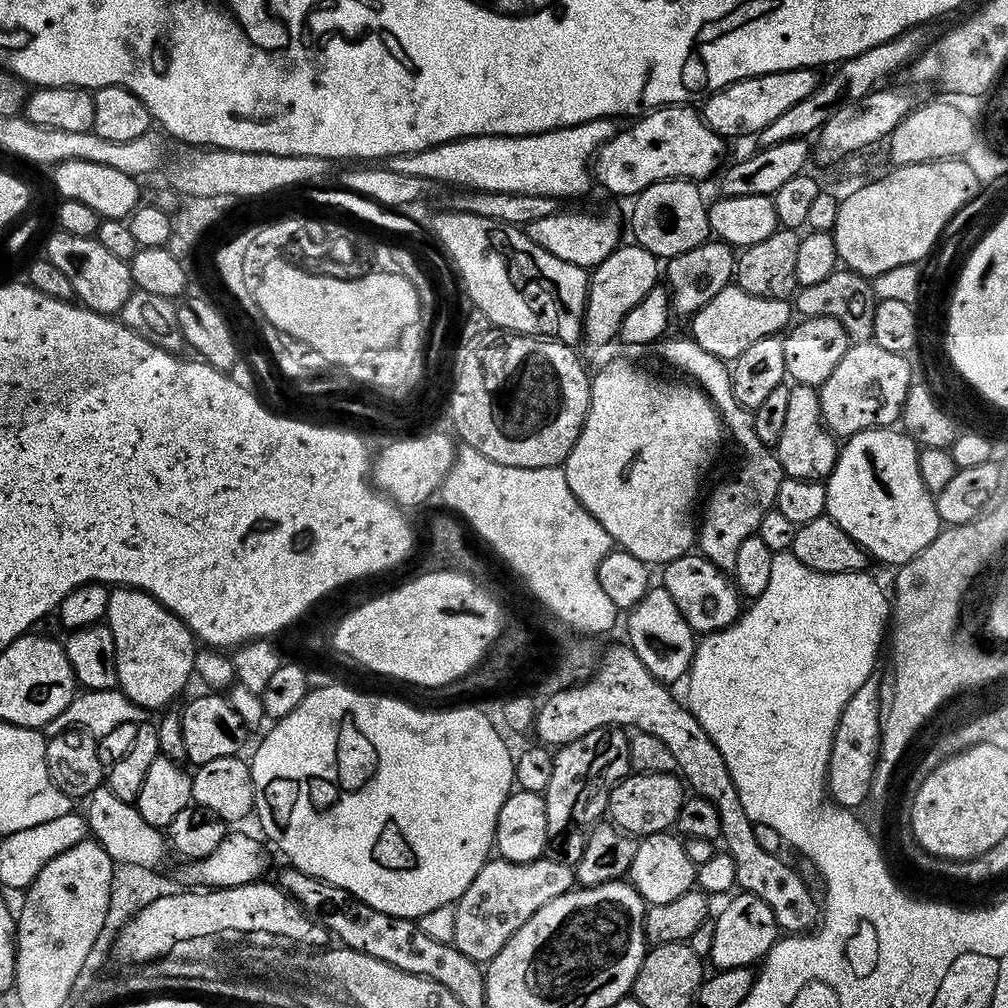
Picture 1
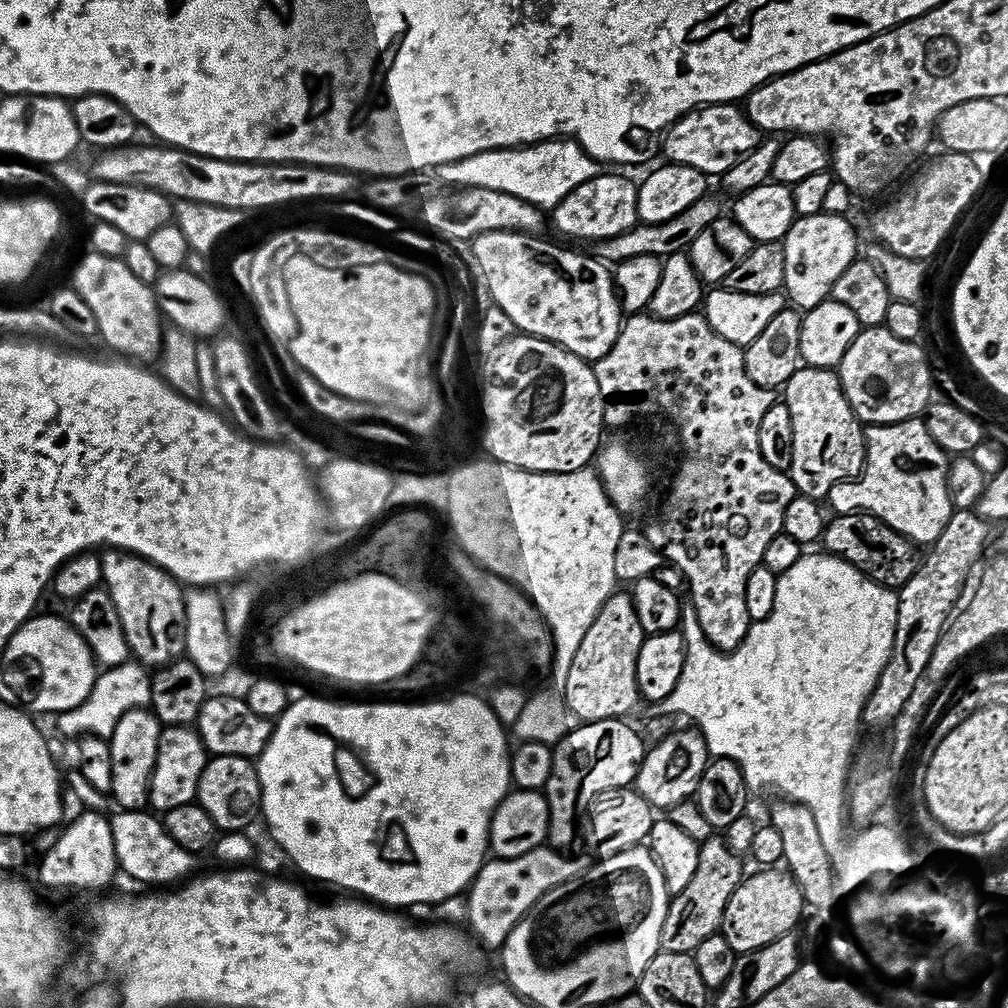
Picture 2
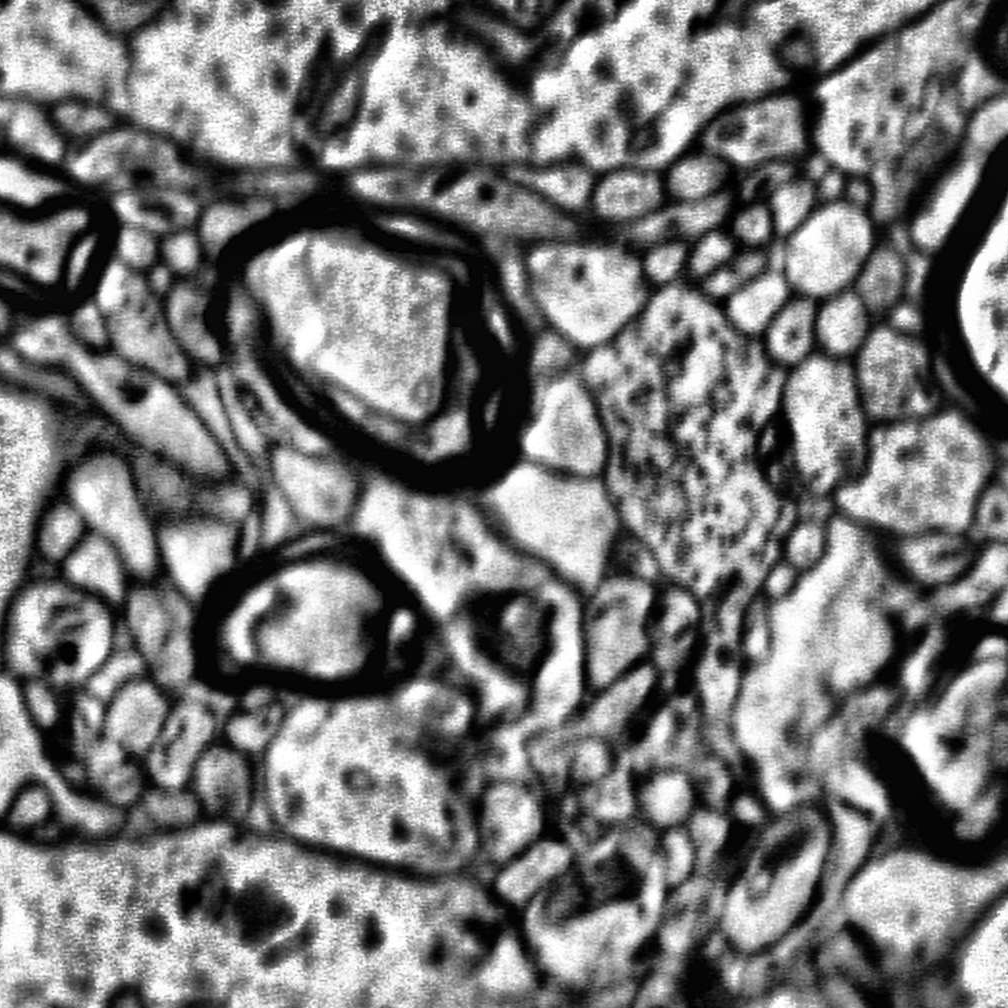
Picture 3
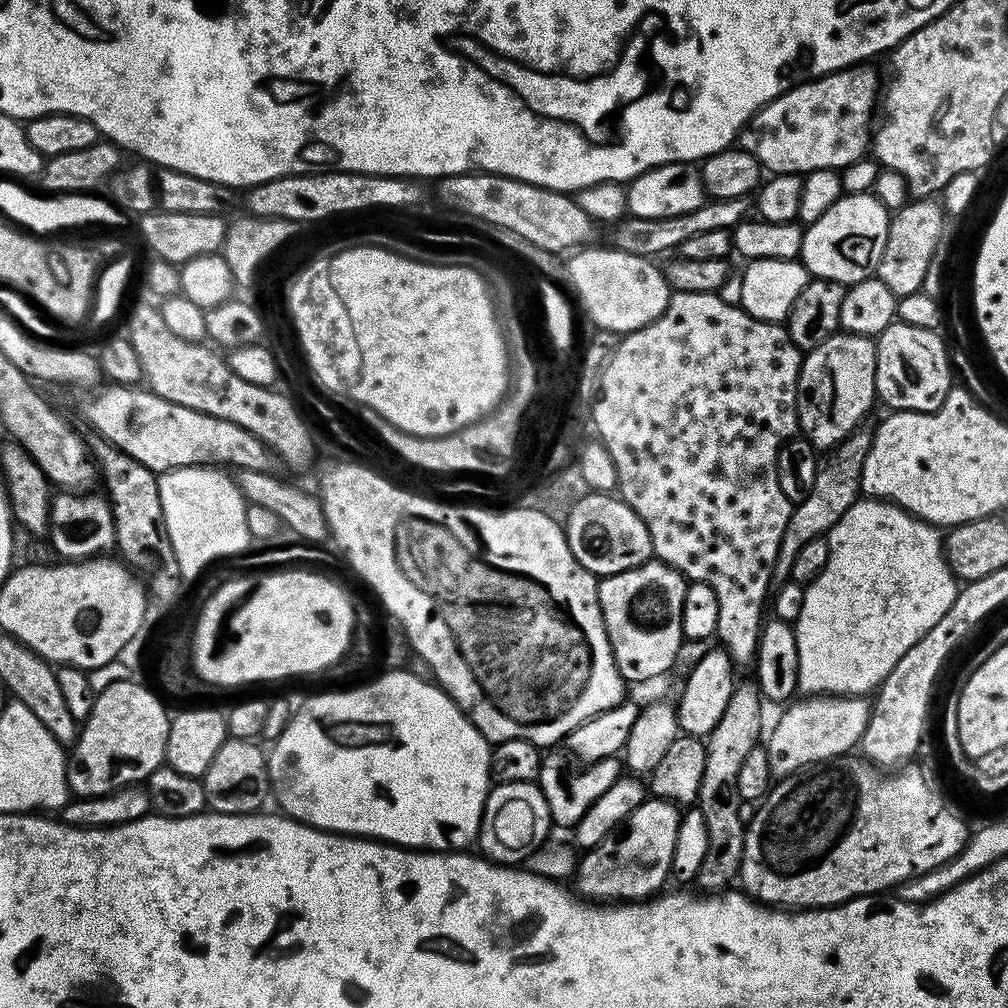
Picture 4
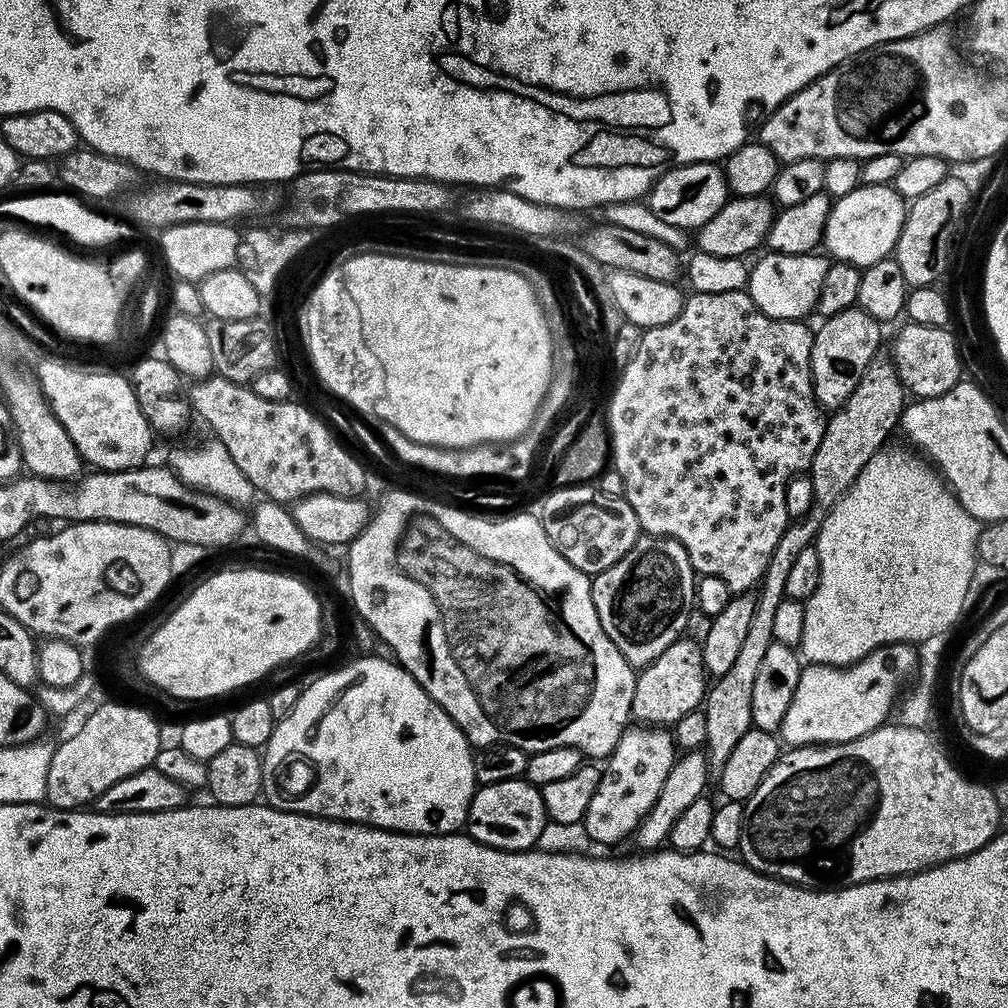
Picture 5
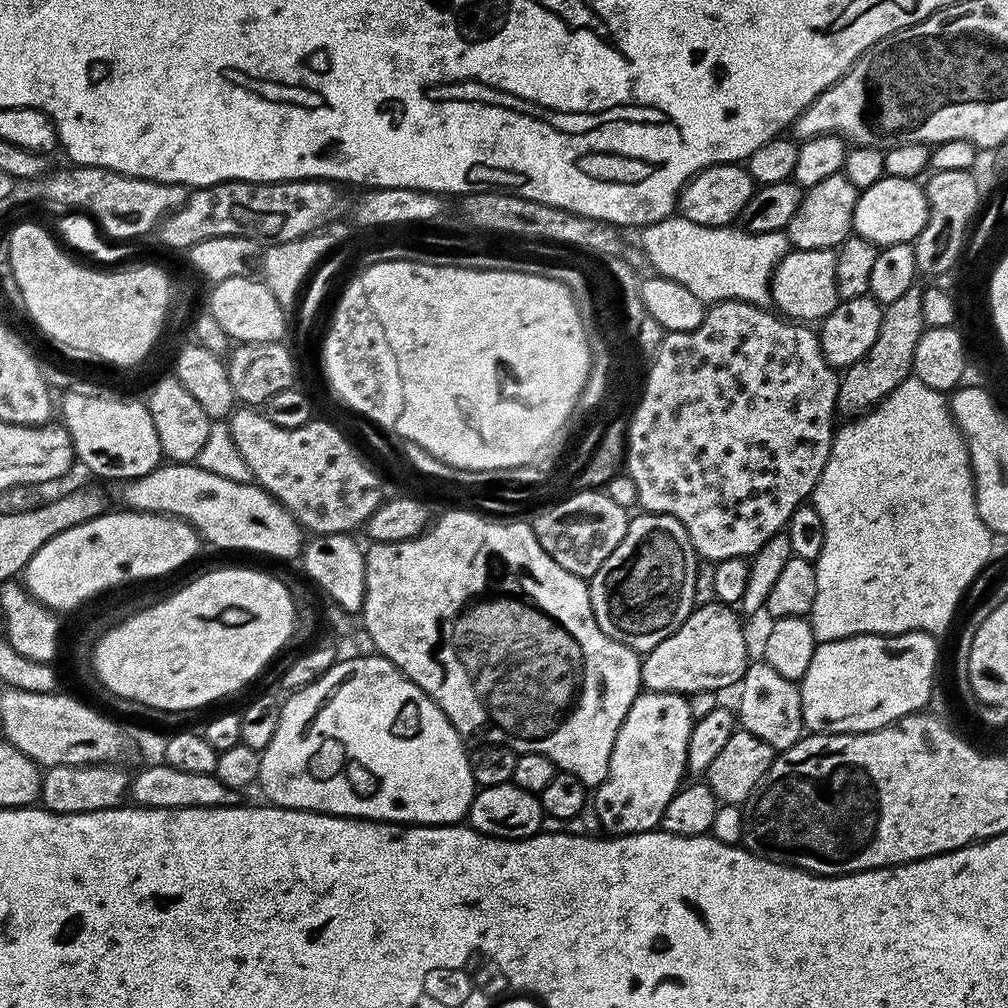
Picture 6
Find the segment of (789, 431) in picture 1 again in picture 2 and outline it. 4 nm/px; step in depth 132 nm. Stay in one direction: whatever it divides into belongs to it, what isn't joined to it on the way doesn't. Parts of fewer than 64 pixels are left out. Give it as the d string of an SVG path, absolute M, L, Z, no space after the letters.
M801 366L787 380L782 389L784 402L788 410L788 423L791 426L791 448L788 451L788 475L791 481L796 472L808 472L808 466L816 466L818 462L826 462L826 450L830 448L844 450L836 452L844 462L852 462L852 472L838 474L839 483L843 483L863 473L867 459L867 448L864 442L864 426L857 418L841 389L839 375L831 369L815 366Z

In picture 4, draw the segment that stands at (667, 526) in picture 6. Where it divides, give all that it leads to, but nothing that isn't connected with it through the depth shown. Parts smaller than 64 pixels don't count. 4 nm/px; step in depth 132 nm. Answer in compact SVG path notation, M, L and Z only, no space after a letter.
M655 558L599 581L602 618L616 665L625 681L652 680L671 670L680 644L685 643L682 606L688 586L689 581L677 568Z

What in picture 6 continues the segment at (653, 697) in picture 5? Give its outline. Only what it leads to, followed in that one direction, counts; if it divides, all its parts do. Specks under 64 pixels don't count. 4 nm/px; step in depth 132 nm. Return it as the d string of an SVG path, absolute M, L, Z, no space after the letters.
M715 602L693 607L691 614L658 646L643 653L640 683L649 692L679 692L692 696L698 691L719 693L720 688L739 685L750 663L741 613L735 607Z

